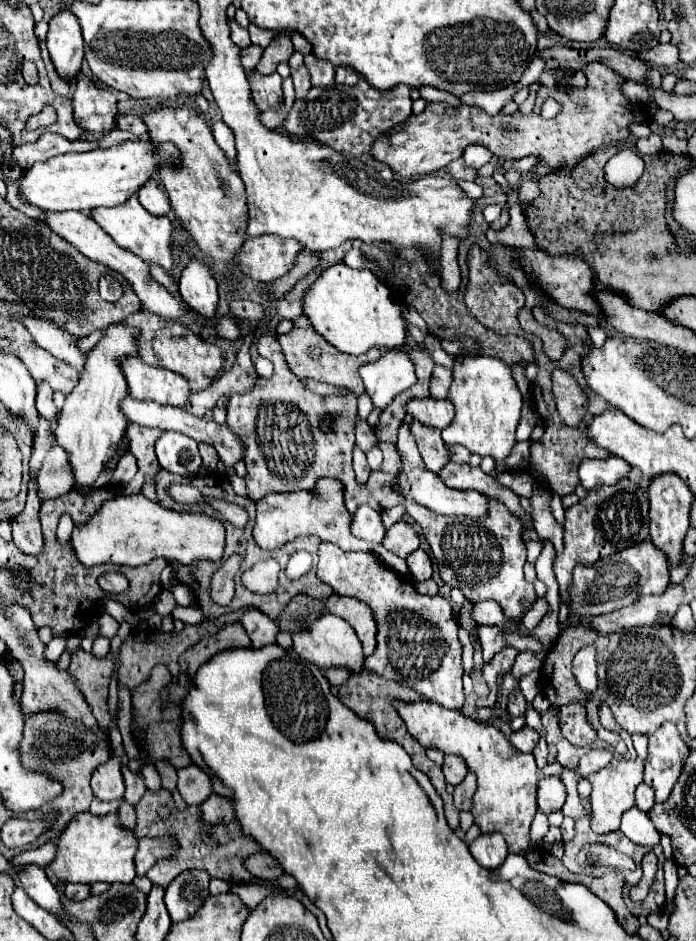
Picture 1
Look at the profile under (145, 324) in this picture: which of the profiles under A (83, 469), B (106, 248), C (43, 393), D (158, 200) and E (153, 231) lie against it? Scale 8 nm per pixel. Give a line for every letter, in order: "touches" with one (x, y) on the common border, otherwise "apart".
A: touches (139, 337)
B: touches (162, 317)
C: apart
D: apart
E: apart

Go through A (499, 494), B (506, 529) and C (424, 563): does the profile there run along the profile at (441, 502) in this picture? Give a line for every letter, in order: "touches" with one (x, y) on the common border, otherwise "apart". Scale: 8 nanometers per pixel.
A: touches (461, 489)
B: touches (458, 515)
C: apart

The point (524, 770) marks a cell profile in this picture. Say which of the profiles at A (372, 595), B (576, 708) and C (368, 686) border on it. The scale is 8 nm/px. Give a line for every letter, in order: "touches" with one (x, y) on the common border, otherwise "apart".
A: touches (438, 704)
B: apart
C: touches (406, 724)

